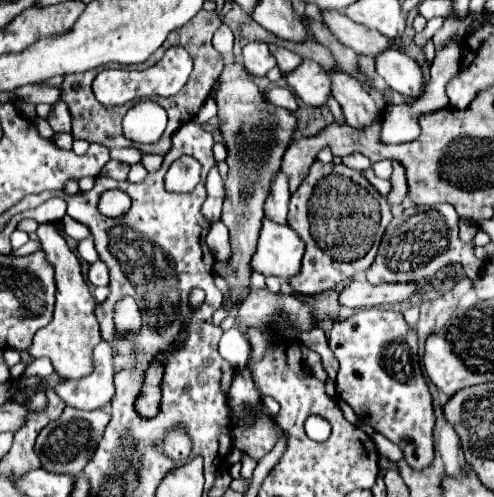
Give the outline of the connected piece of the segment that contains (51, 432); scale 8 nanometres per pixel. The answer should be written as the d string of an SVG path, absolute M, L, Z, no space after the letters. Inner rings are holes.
M66 407L62 417L46 425L36 439L36 453L42 461L42 469L50 473L70 473L70 475L82 473L88 459L92 457L92 451L100 443L108 421L110 421L110 413L102 409L80 411L74 407Z

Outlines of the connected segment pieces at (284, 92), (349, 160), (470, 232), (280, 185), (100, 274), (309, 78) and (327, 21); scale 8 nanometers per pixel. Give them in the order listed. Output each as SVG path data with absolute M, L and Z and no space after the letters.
M272 87L272 89L268 89L268 91L264 93L264 101L272 103L272 105L276 105L276 107L284 107L284 109L288 109L290 113L294 113L294 111L298 109L292 91L288 91L286 87Z
M350 153L350 155L342 157L342 163L344 163L346 167L358 169L358 171L362 171L362 169L368 169L368 167L370 167L370 159L368 159L368 157L364 157L362 153Z
M460 217L458 229L460 229L460 239L462 239L464 243L472 243L472 239L474 239L474 235L476 235L476 231L478 231L478 227L476 227L474 223L470 223L468 219L464 219L464 217Z
M278 171L278 175L270 183L270 193L264 203L266 215L272 215L272 219L276 219L276 223L286 223L288 201L290 201L288 175L284 171Z
M96 261L90 265L90 271L88 271L88 279L94 287L100 287L100 285L108 285L110 283L110 275L108 275L108 267L102 263L102 261Z
M302 59L300 67L284 75L288 87L306 103L306 105L326 105L330 95L330 79L328 73L314 61Z
M322 11L322 21L342 45L352 47L358 55L376 57L382 49L396 47L390 39L384 39L384 35L380 35L378 31L366 29L364 25L356 25L342 11Z

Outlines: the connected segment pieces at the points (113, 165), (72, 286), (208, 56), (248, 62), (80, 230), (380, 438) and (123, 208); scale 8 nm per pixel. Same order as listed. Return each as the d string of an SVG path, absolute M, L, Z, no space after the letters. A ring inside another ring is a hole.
M108 161L108 163L102 167L100 175L104 175L104 177L112 177L112 179L116 179L116 181L126 181L128 171L130 171L130 165L128 165L128 163Z
M44 223L36 229L38 239L42 243L42 251L56 271L56 309L50 325L42 327L34 335L34 343L30 347L32 357L48 357L64 379L80 379L92 371L92 347L100 343L98 321L94 315L96 301L82 277L82 267L78 257L70 251L64 237L54 229L52 223ZM74 375L74 377L72 377Z
M202 9L200 15L194 15L192 23L180 27L180 31L172 31L172 35L168 35L168 39L164 41L164 45L162 45L156 53L152 53L148 61L136 63L136 65L126 65L126 67L124 67L124 69L128 69L128 71L142 71L142 69L148 69L148 67L152 67L154 63L158 63L158 59L162 59L162 55L164 55L170 47L178 47L178 45L184 47L184 49L190 53L192 61L194 61L194 71L192 71L188 83L182 87L180 99L174 99L174 97L172 97L172 99L164 99L164 109L166 109L166 113L168 113L168 127L166 127L166 131L164 131L164 137L160 137L160 143L156 143L156 145L152 145L152 147L140 147L140 151L166 155L166 153L170 151L170 147L172 147L172 133L174 133L178 127L182 127L184 123L192 121L192 117L198 113L198 109L200 109L202 103L206 101L212 83L220 77L220 73L222 73L222 69L224 69L224 65L222 65L222 55L212 47L212 35L214 35L214 31L220 27L220 23L222 23L222 21L220 21L220 17L218 17L216 11L214 11L214 13L208 13L208 11Z
M254 41L242 49L242 65L250 75L266 75L276 65L276 61L266 43Z
M64 217L62 219L62 223L64 223L64 233L66 235L70 235L72 239L76 239L76 241L80 241L80 239L86 239L86 237L90 237L90 231L80 223L80 221L74 221L72 217Z
M375 432L372 436L372 440L376 445L376 449L378 449L378 453L382 456L384 455L391 461L397 462L404 457L400 447L394 443L391 443L391 441L382 434Z
M106 191L102 197L100 197L100 211L110 215L110 217L118 217L118 215L124 215L130 207L130 197L122 191Z

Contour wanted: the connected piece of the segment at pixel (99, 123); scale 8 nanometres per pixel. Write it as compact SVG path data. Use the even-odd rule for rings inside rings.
M98 69L80 73L80 75L66 75L62 83L62 101L68 105L70 115L72 115L72 135L74 139L84 139L88 143L100 143L108 149L122 149L122 147L132 147L128 139L122 135L122 117L128 111L130 105L122 107L106 107L98 103L98 99L92 93L92 81L98 75Z

